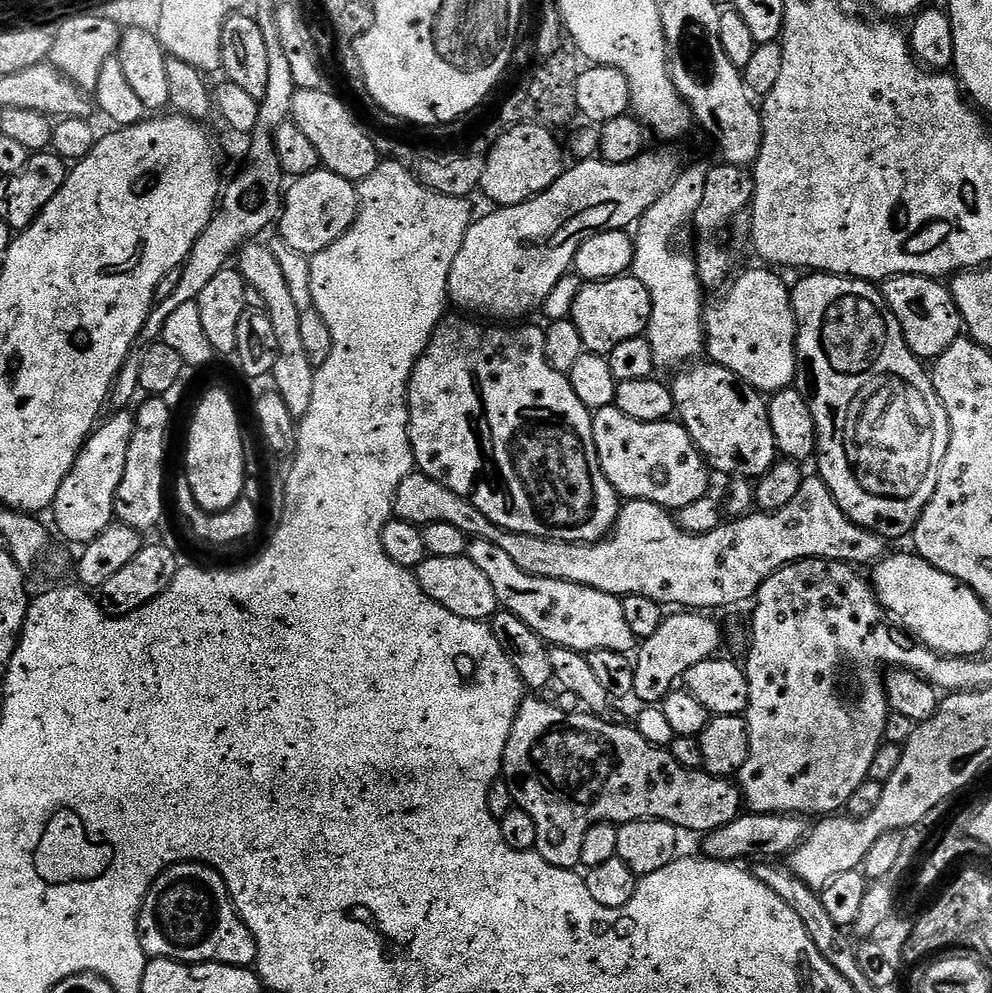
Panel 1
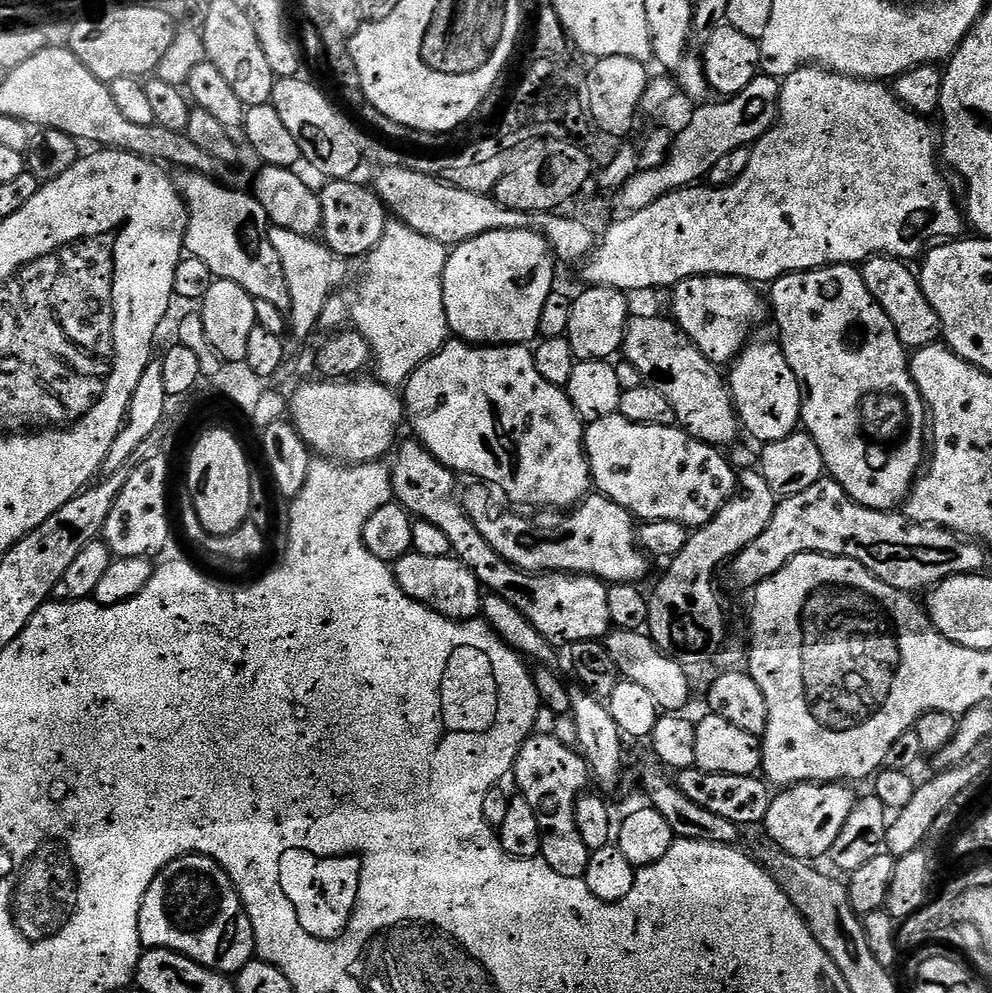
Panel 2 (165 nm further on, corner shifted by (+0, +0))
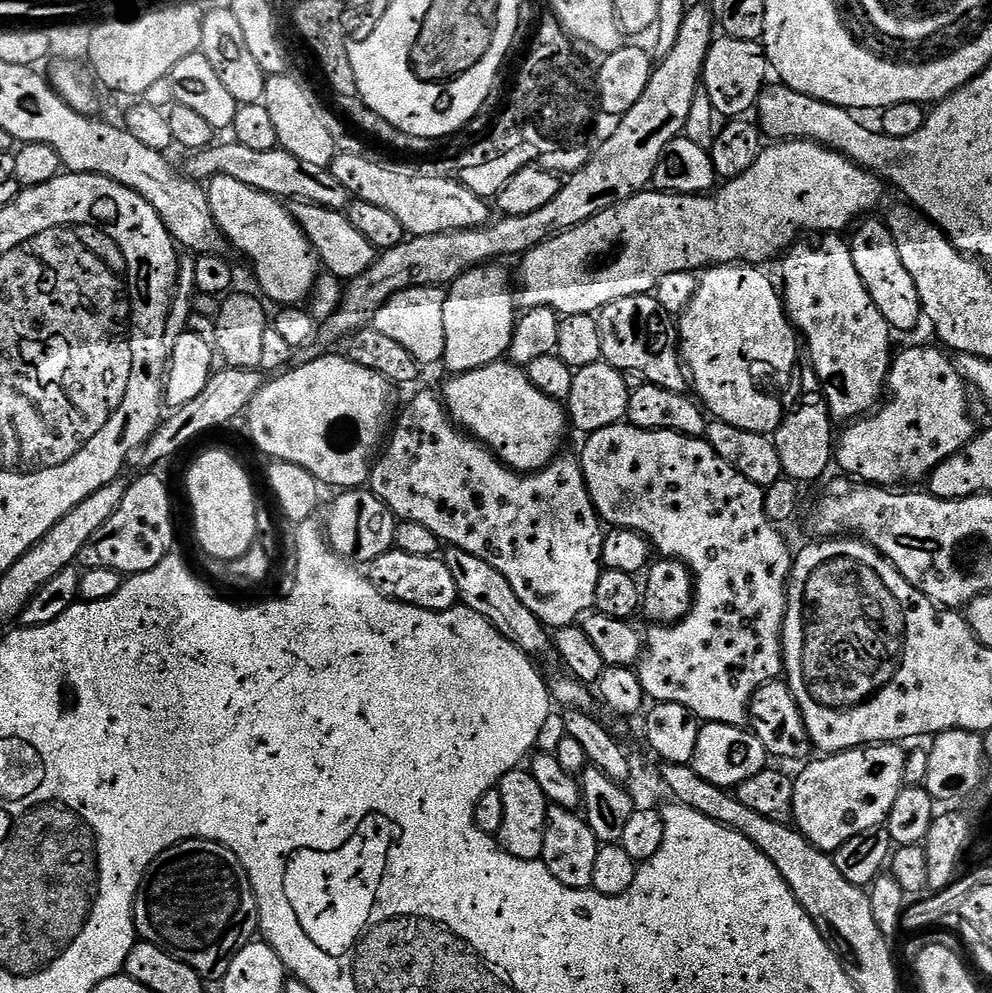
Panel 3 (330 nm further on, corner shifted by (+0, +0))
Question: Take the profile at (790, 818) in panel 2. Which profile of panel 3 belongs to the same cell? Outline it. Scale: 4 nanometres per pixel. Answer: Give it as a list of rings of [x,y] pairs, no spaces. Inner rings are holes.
[[[899,743],[869,744],[866,748],[851,748],[845,752],[824,754],[812,758],[803,765],[800,773],[795,773],[794,806],[791,823],[818,850],[835,854],[854,834],[862,834],[862,830],[881,827],[890,814],[890,806],[894,806],[894,798],[898,798],[900,789],[905,787],[904,758],[905,749]]]

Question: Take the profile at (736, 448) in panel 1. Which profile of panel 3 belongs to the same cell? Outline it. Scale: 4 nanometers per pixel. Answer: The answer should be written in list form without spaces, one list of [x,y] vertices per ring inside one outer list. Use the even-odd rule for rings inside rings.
[[[645,294],[630,298],[618,298],[618,302],[610,302],[606,307],[600,309],[596,321],[598,322],[598,334],[602,334],[603,363],[609,364],[611,368],[617,368],[619,372],[623,373],[638,370],[647,383],[657,384],[666,390],[684,392],[689,387],[690,377],[680,353],[677,321],[674,319],[673,313],[666,311],[656,301],[655,295]]]

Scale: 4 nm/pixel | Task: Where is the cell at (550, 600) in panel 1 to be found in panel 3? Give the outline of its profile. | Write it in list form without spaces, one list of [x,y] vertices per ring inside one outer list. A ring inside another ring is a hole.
[[[420,392],[401,410],[397,420],[395,417],[390,439],[383,451],[379,453],[378,459],[373,463],[370,473],[370,490],[400,520],[418,522],[418,526],[426,526],[426,530],[434,533],[445,545],[461,548],[478,558],[482,558],[482,562],[490,562],[490,566],[494,566],[494,570],[498,570],[498,574],[502,574],[502,578],[506,578],[506,582],[510,582],[510,590],[514,590],[514,594],[518,594],[518,598],[522,598],[522,603],[530,606],[530,610],[534,610],[536,617],[549,629],[565,628],[583,621],[584,617],[595,609],[598,578],[602,571],[602,546],[606,532],[602,527],[600,517],[596,514],[596,508],[592,504],[588,487],[584,485],[584,472],[580,469],[580,461],[575,455],[561,455],[553,460],[547,468],[542,468],[538,472],[527,474],[513,472],[489,448],[484,447],[479,440],[469,436],[467,432],[453,424],[443,399],[437,393],[435,396],[432,392]]]

